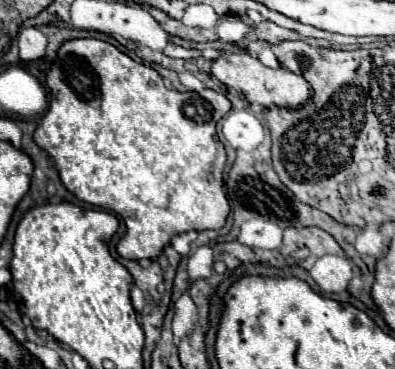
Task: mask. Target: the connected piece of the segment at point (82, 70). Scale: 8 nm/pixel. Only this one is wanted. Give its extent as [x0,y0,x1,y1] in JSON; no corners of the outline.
[34,39,230,259]

